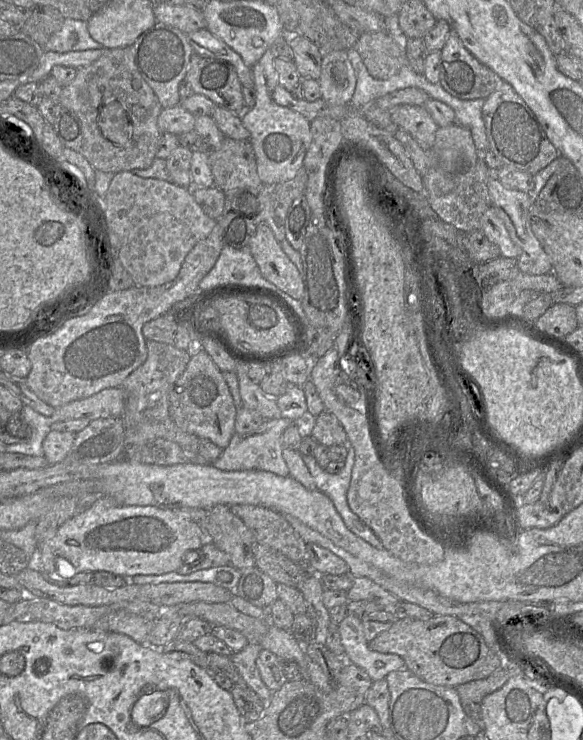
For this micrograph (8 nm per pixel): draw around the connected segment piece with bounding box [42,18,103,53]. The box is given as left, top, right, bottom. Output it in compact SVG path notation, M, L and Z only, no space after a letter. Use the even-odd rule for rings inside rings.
M65 18L61 28L42 47L44 52L58 53L103 48L90 36L87 22L71 18Z

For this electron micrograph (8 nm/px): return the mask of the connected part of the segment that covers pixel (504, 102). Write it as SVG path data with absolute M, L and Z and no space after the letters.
M502 81L484 101L482 117L489 149L509 168L537 174L557 157L559 151L548 139L539 119L513 87Z

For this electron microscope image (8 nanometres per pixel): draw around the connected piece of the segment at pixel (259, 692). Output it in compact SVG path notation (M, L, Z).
M248 643L240 652L230 655L230 659L246 683L248 689L253 691L260 700L268 702L272 692L261 679L256 660L263 648L258 643Z

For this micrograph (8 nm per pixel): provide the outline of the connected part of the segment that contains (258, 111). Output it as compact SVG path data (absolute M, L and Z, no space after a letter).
M268 49L259 61L251 67L255 89L255 105L251 109L246 108L244 105L244 111L237 114L243 126L250 133L249 142L254 150L257 173L264 185L293 179L302 167L305 154L311 143L310 122L300 113L276 104L272 98L273 90L278 85L278 75L273 64L274 58L272 51Z

